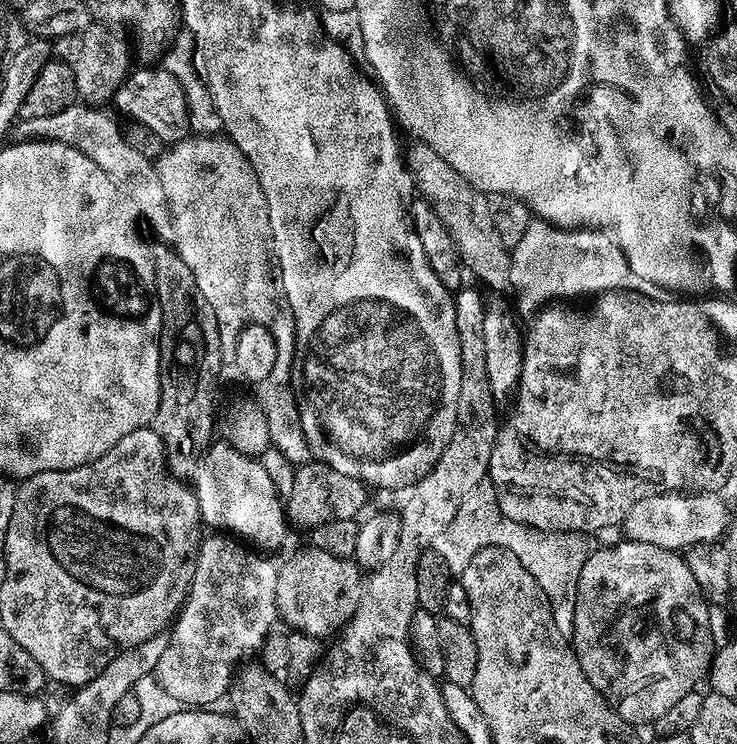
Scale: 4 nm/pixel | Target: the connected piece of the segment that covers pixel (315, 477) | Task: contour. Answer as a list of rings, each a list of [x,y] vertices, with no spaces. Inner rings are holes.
[[[309,462],[301,464],[295,469],[293,474],[293,485],[286,493],[286,516],[293,525],[296,524],[305,530],[311,530],[322,526],[331,520],[350,520],[357,517],[362,508],[368,504],[368,492],[364,481],[355,480],[346,474],[338,474],[338,470],[334,470],[329,464],[321,464],[319,462]]]

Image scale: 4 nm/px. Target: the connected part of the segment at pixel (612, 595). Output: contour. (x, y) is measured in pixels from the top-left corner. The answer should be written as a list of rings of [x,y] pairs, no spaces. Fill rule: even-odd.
[[[627,538],[621,539],[621,541],[621,544],[612,544],[609,548],[597,547],[586,562],[586,566],[582,566],[582,574],[578,578],[576,605],[574,606],[574,634],[570,643],[572,649],[576,651],[578,662],[582,666],[582,674],[586,674],[586,678],[590,678],[590,686],[594,686],[594,690],[598,690],[598,694],[602,694],[604,701],[627,724],[633,726],[651,725],[662,714],[666,714],[666,710],[670,710],[670,706],[674,706],[674,702],[678,702],[678,698],[682,698],[687,692],[693,691],[697,687],[696,683],[703,676],[705,679],[709,675],[714,655],[712,624],[708,621],[709,601],[698,586],[698,582],[694,582],[694,574],[690,574],[690,566],[680,552],[671,552],[665,548],[650,546],[646,542],[634,542]]]

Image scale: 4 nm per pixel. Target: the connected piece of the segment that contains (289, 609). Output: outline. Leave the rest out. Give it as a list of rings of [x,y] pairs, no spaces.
[[[305,546],[296,552],[276,573],[276,610],[289,629],[308,636],[323,638],[348,623],[356,612],[360,595],[364,592],[365,573],[355,559],[334,558],[326,550]]]

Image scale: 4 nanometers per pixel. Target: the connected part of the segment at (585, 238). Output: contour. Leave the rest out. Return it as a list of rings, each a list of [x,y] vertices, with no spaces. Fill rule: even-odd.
[[[534,218],[526,226],[526,234],[510,249],[512,254],[512,283],[524,292],[541,292],[544,296],[589,296],[602,292],[643,292],[645,280],[631,269],[624,251],[616,244],[616,237],[594,228],[558,228],[545,220]]]

